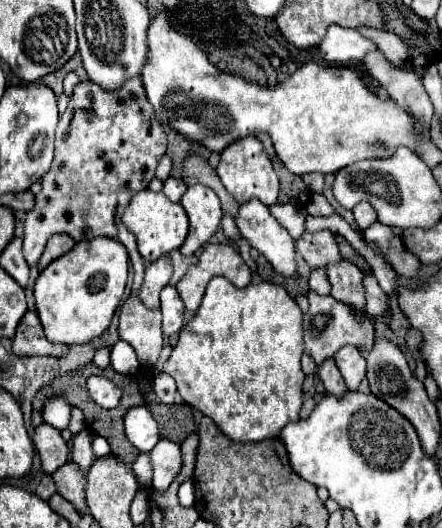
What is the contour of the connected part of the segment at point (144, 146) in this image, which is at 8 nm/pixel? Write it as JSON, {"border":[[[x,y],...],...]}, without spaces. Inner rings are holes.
{"border":[[[135,77],[129,85],[113,93],[99,89],[93,81],[79,83],[69,99],[67,111],[59,117],[53,165],[43,177],[43,189],[37,193],[33,211],[29,211],[25,219],[23,255],[29,267],[37,267],[45,243],[53,233],[69,233],[75,241],[109,237],[123,243],[131,257],[135,267],[131,295],[137,297],[145,263],[139,257],[133,233],[121,223],[121,215],[133,191],[139,193],[147,189],[155,177],[155,167],[165,147],[167,137],[145,97],[141,79]]]}

